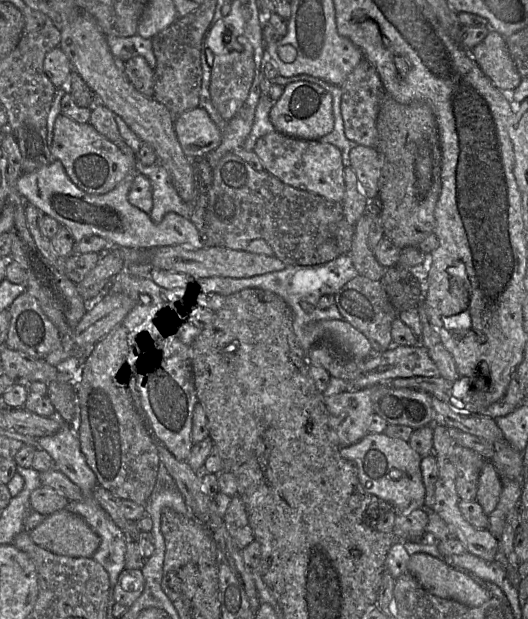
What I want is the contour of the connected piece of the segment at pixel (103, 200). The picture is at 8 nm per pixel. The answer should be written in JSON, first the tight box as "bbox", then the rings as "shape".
{"bbox":[17,140,207,249],"shape":[[[124,140],[113,142],[130,161],[131,171],[111,191],[105,194],[90,194],[81,190],[67,175],[61,161],[52,163],[33,172],[22,173],[17,180],[17,190],[26,203],[33,204],[45,215],[56,219],[72,233],[74,241],[80,241],[87,235],[98,235],[110,242],[110,246],[136,249],[151,249],[168,245],[180,245],[201,249],[207,245],[201,238],[193,222],[175,213],[167,213],[161,222],[154,223],[149,214],[133,206],[128,194],[136,171],[137,157],[133,149]]]}

